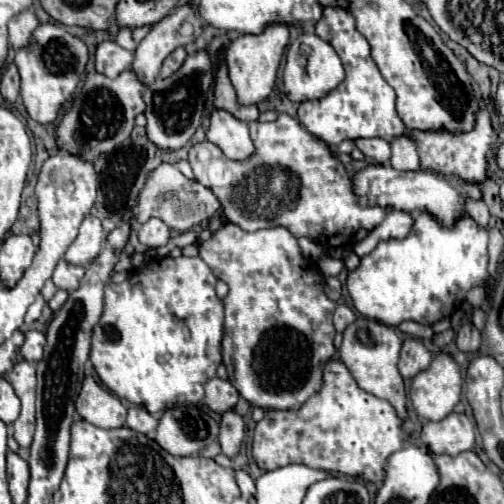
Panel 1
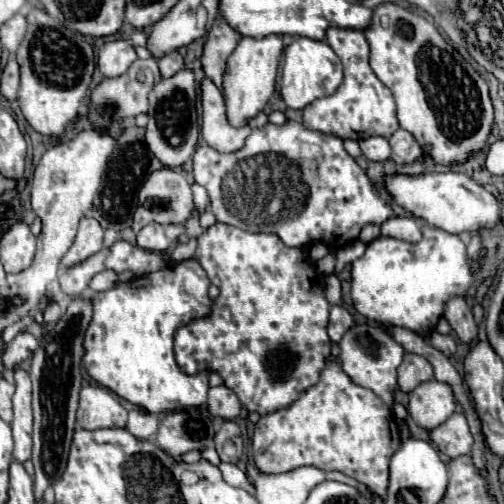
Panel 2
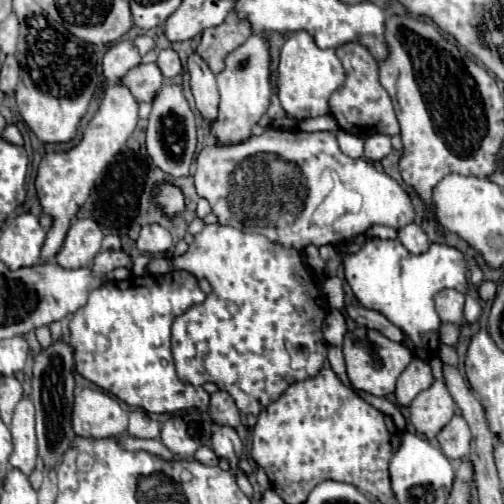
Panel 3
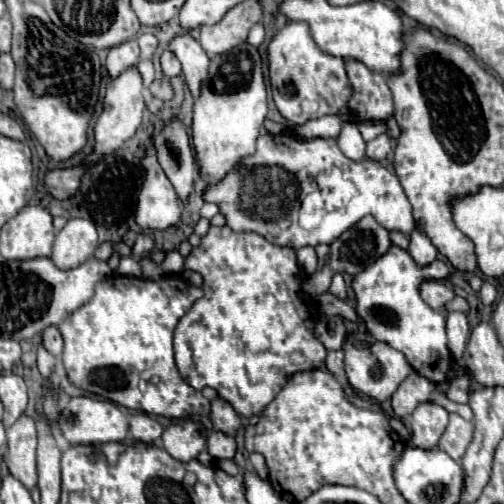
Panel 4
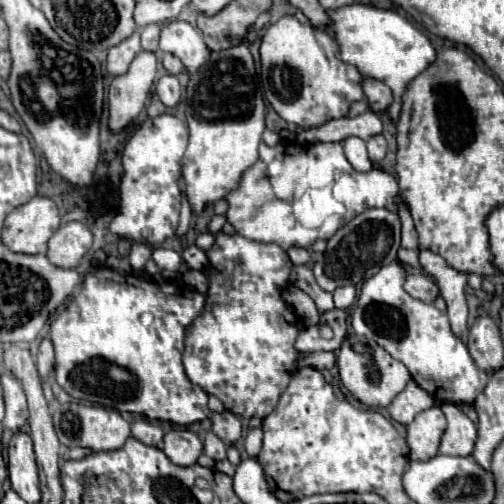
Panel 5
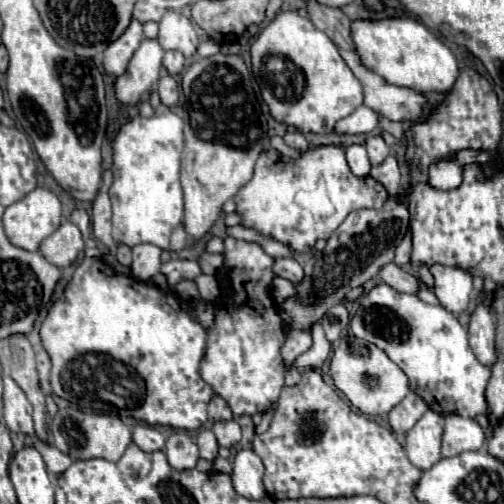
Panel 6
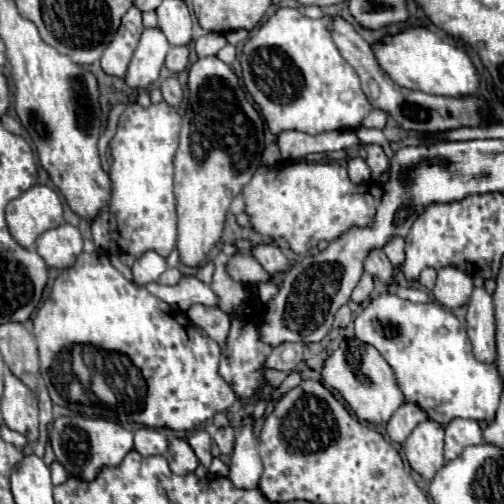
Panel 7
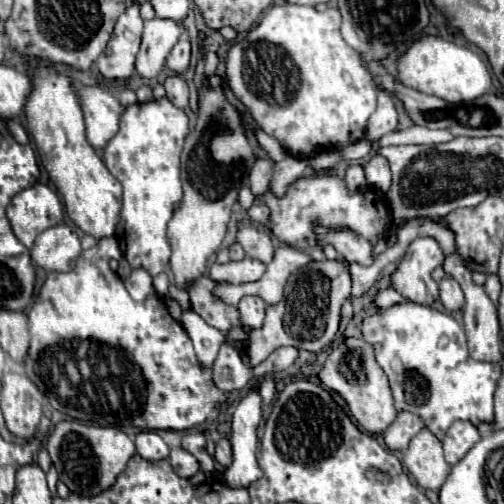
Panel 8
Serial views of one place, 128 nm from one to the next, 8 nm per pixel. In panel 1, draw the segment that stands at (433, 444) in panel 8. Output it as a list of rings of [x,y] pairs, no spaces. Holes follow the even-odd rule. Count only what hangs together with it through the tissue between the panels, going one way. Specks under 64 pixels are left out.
[[[436,354],[430,368],[420,372],[410,386],[410,400],[418,418],[438,422],[448,416],[462,394],[462,378],[458,364],[446,356]]]

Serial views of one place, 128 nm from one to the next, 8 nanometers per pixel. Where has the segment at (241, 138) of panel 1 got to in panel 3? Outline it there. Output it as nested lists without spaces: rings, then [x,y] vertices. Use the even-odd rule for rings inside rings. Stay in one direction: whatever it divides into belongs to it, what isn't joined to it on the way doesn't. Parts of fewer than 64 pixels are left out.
[[[192,52],[188,56],[188,66],[190,74],[190,90],[196,100],[196,108],[204,116],[204,120],[214,120],[218,114],[218,88],[216,88],[216,78],[214,72],[204,64],[204,58]]]

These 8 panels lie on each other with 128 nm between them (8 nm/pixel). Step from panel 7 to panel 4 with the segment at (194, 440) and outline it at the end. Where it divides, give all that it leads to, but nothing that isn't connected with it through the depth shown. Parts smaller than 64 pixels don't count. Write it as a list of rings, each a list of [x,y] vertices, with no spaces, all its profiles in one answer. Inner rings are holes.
[[[212,432],[208,436],[208,454],[216,460],[222,460],[222,458],[234,458],[234,452],[236,452],[236,442],[232,436],[226,436],[224,432]]]

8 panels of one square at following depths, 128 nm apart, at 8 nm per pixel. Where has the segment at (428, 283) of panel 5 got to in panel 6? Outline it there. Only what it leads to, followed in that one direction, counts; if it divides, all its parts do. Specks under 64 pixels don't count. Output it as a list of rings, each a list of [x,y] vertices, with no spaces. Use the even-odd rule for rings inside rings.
[[[388,262],[388,264],[384,264],[384,268],[380,268],[378,282],[388,284],[394,290],[404,292],[404,294],[416,294],[418,292],[418,280],[412,274],[398,268],[394,262]]]

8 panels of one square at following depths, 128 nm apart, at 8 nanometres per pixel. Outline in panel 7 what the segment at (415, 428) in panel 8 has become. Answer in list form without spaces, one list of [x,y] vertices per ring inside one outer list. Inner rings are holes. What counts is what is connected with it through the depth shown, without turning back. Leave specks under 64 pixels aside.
[[[402,404],[394,416],[388,420],[386,424],[386,434],[390,436],[392,442],[396,444],[404,444],[404,440],[412,434],[412,430],[416,428],[416,424],[424,422],[428,416],[426,412],[416,406],[416,404]]]

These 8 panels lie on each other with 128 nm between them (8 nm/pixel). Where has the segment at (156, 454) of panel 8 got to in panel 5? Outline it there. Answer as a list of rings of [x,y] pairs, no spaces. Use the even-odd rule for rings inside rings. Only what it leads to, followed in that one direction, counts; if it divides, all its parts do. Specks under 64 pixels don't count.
[[[136,420],[132,424],[132,436],[146,444],[146,446],[154,446],[154,448],[162,448],[162,438],[164,438],[164,432],[158,424],[154,422],[148,422],[148,420]]]

